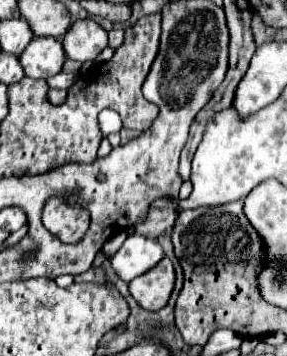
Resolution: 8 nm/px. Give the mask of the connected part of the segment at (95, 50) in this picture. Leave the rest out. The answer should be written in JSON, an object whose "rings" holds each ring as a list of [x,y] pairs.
{"rings":[[[78,19],[62,37],[68,59],[94,61],[108,45],[108,33],[94,19]]]}

